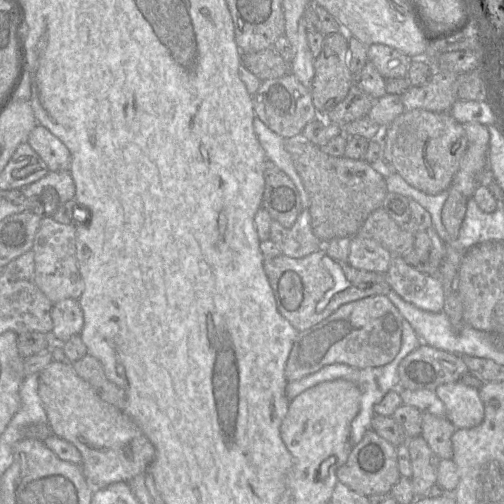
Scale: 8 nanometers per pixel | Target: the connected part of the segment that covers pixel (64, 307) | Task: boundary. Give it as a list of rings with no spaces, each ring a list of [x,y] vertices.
[[[67,298],[52,305],[51,318],[53,329],[52,340],[56,343],[65,343],[74,335],[79,335],[83,325],[84,317],[78,300]]]

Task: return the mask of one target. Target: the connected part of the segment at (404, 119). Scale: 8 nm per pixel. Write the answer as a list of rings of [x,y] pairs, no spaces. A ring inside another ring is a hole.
[[[404,111],[382,130],[382,135],[384,161],[409,185],[428,195],[437,195],[449,189],[468,147],[464,125],[449,112]]]

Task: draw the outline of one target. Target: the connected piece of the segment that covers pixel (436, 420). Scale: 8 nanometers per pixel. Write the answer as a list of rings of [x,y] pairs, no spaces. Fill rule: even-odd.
[[[429,412],[422,413],[422,437],[426,440],[431,450],[441,459],[452,459],[452,435],[455,426],[445,417]]]

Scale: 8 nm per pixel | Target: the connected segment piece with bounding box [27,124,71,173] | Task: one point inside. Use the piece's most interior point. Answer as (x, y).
(55, 154)

